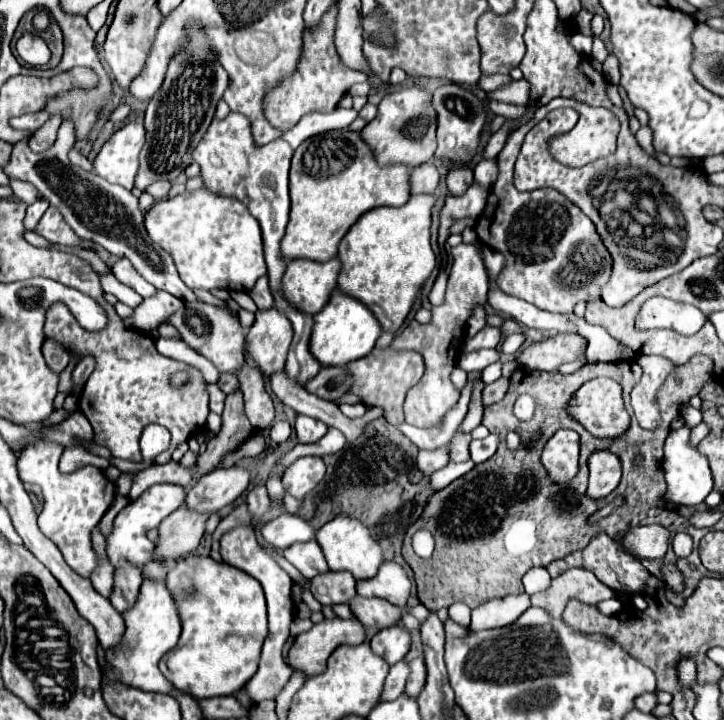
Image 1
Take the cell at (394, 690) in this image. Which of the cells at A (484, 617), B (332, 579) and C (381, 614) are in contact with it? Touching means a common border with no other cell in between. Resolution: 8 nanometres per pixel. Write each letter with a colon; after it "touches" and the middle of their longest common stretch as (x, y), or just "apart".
A: apart
B: apart
C: apart

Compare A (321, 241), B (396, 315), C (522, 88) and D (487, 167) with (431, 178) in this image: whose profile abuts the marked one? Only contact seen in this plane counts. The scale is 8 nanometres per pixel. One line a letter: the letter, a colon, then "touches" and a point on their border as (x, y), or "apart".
A: touches (409, 182)
B: touches (421, 193)
C: apart
D: apart

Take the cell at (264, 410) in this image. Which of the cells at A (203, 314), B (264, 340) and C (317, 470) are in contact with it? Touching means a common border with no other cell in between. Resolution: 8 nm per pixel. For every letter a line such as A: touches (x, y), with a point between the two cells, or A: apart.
A: touches (239, 366)
B: touches (261, 372)
C: apart

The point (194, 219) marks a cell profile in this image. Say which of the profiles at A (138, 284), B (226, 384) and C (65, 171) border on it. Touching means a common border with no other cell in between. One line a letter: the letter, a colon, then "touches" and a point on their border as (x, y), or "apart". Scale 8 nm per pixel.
A: apart
B: apart
C: touches (167, 252)

